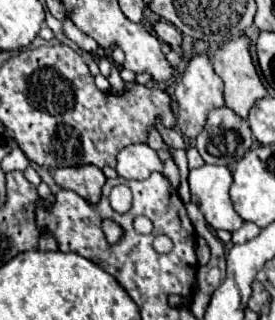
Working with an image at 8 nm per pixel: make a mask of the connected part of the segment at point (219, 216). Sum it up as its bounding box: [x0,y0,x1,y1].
[189,164,243,232]

